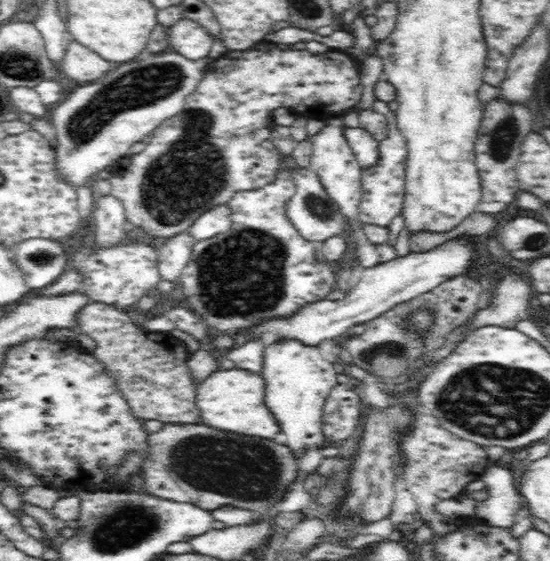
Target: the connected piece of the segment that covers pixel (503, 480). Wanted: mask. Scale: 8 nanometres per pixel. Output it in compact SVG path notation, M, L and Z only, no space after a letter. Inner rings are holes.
M489 462L480 480L485 483L489 496L485 500L477 501L474 514L491 526L512 527L519 504L525 501L519 484L515 482L513 470Z

